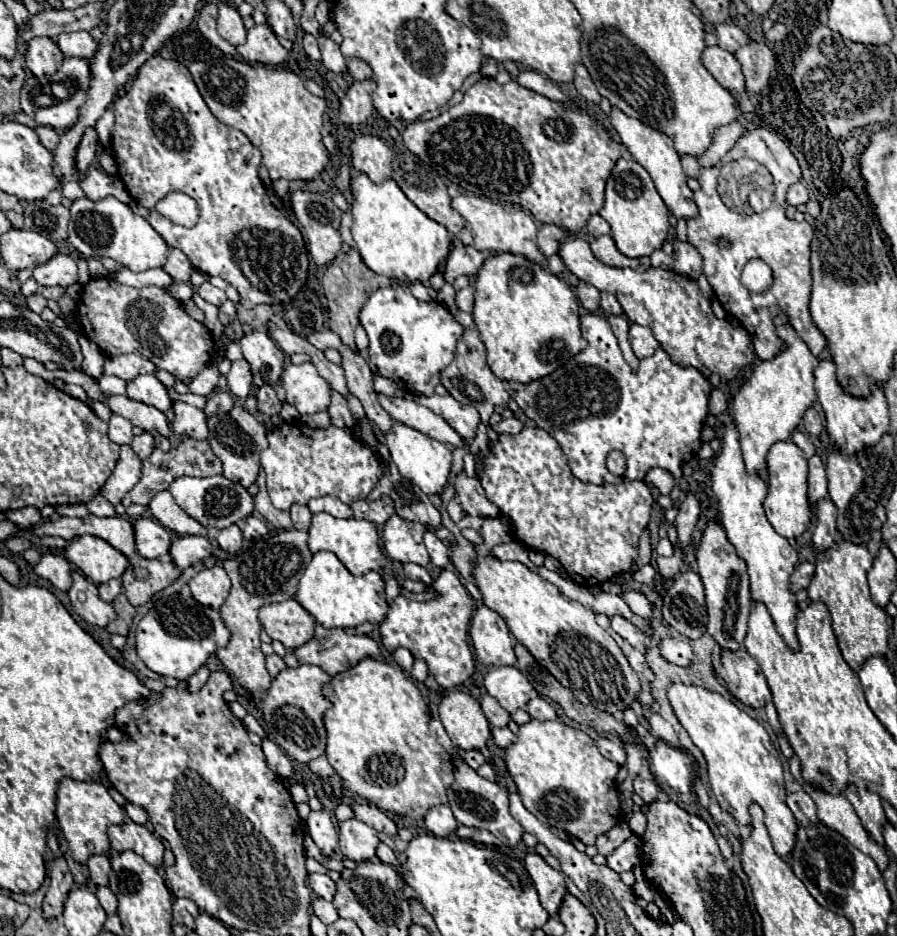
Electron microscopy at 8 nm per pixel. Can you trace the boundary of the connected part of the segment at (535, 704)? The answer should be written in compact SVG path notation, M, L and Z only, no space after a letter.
M534 698L528 704L528 714L536 720L556 720L558 714L554 710L554 706L550 706L544 698Z

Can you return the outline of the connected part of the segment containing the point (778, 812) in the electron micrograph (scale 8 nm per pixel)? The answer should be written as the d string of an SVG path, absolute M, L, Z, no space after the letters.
M672 684L668 690L668 700L680 720L680 724L690 734L692 742L704 752L708 762L708 776L712 792L724 812L734 816L740 824L750 828L750 804L758 804L766 814L766 826L772 836L776 854L788 862L796 840L796 818L786 806L784 792L784 770L776 748L762 724L750 718L730 700L716 692L708 692L700 686Z

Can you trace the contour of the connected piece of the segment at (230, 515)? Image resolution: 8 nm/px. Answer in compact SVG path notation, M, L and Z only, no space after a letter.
M182 476L182 478L176 478L168 490L184 512L188 512L198 522L216 530L228 528L236 524L240 518L248 518L254 512L254 500L248 494L248 490L240 486L240 482L232 482L224 476L210 476L210 478Z

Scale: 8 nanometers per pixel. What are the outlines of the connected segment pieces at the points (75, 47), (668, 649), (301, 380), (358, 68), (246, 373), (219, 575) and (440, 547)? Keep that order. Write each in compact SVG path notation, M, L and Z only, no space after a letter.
M78 30L78 32L64 32L58 36L56 44L64 52L64 56L80 56L92 60L96 54L96 40L92 38L90 32Z
M666 638L666 640L662 640L660 652L662 652L662 656L664 656L668 662L678 664L678 666L688 666L688 664L690 664L690 658L692 658L692 648L690 648L686 642L676 640L676 638Z
M288 364L282 372L282 386L286 388L286 402L292 404L300 414L312 414L328 410L330 386L312 366L306 364Z
M348 58L348 72L354 80L368 80L372 78L372 68L358 58Z
M246 360L232 362L232 370L228 374L228 388L240 400L246 400L246 396L254 390L252 372L250 372L250 366L248 366Z
M214 566L214 568L206 568L206 570L198 572L190 580L188 586L192 590L192 596L200 604L218 610L224 604L224 600L228 598L230 578L222 566Z
M426 530L426 532L424 532L424 544L426 544L428 554L430 554L430 558L432 558L432 566L444 568L444 566L450 562L450 558L448 558L450 548L434 534L434 530Z

